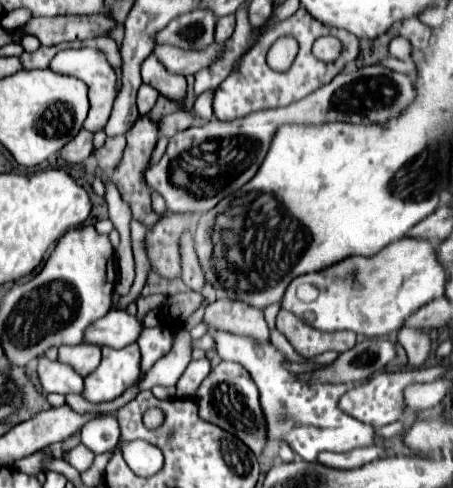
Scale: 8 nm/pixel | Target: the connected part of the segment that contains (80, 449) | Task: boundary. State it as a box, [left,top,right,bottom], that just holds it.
[68,444,94,472]

